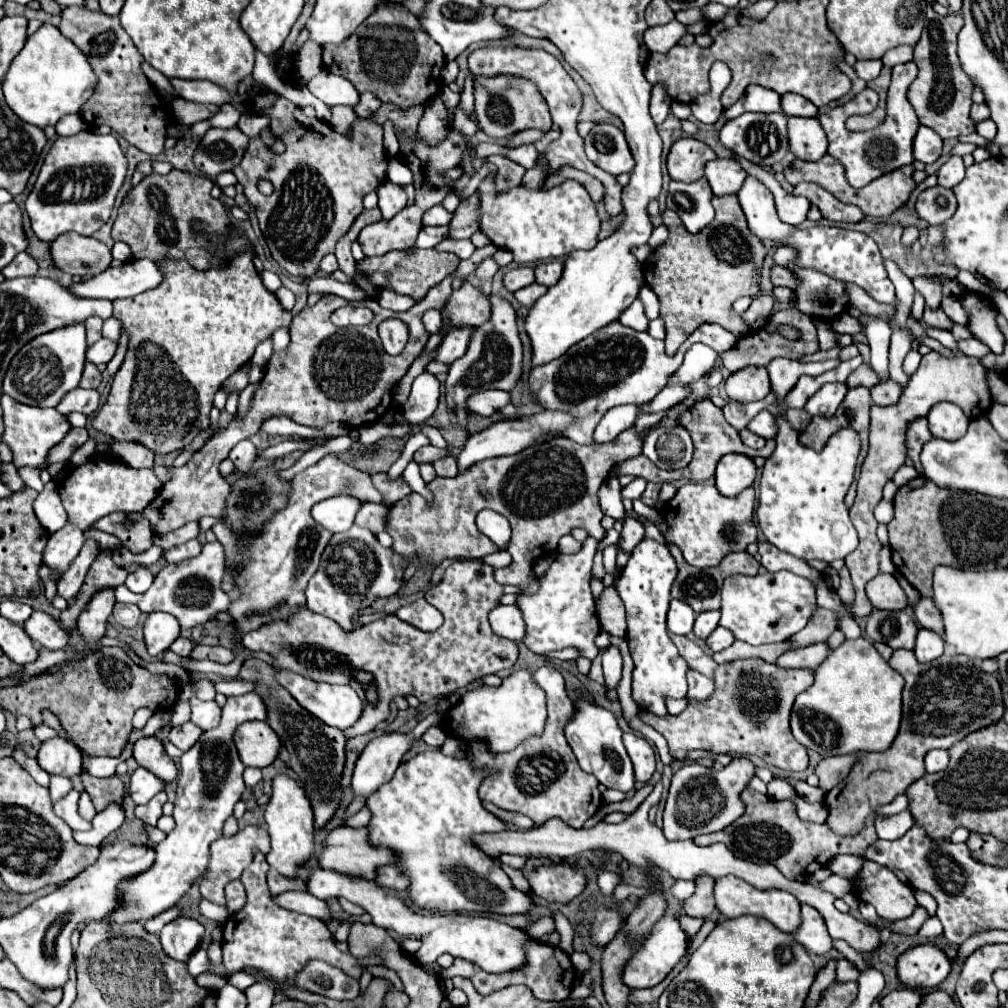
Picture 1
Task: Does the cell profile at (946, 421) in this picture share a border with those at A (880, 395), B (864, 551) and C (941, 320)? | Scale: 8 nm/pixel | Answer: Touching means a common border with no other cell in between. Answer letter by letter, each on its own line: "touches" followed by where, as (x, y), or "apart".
A: apart
B: touches (950, 402)
C: apart

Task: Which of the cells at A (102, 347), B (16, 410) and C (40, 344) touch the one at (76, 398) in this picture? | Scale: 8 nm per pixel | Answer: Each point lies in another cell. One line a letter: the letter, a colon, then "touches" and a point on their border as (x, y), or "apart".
A: apart
B: touches (60, 412)
C: touches (65, 394)

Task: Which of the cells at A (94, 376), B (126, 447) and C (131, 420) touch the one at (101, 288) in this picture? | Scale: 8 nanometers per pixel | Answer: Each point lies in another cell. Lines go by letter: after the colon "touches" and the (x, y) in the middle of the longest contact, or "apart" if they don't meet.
A: apart
B: apart
C: touches (145, 290)

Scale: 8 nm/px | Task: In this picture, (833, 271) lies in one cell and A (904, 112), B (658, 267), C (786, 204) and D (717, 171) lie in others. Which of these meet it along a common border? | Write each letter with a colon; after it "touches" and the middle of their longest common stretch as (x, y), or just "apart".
A: apart
B: touches (746, 219)
C: touches (777, 212)
D: touches (742, 184)

